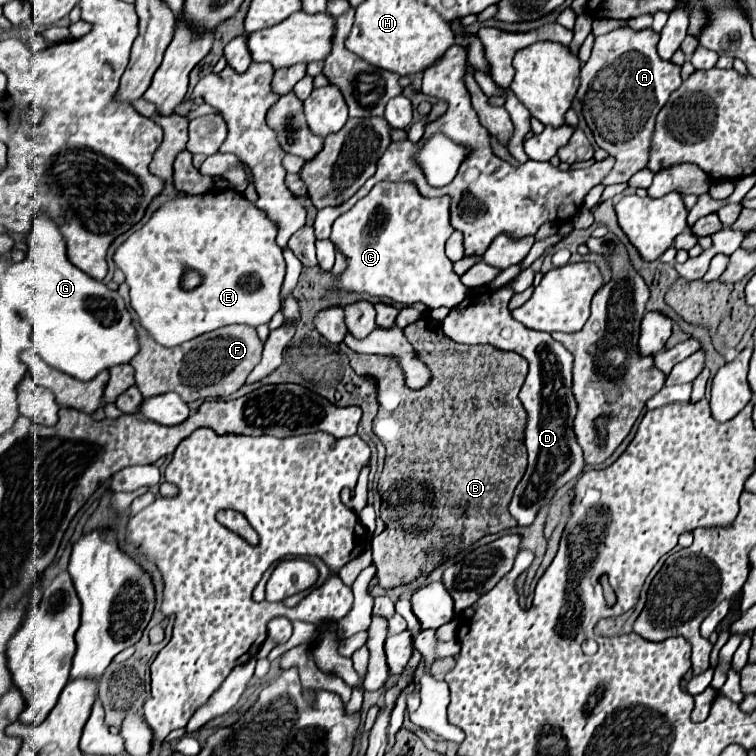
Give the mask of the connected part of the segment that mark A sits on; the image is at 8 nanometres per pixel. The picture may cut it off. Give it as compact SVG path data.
M620 27L594 39L592 55L582 67L582 83L576 97L582 103L584 119L596 139L596 145L616 159L616 165L602 181L604 187L626 183L636 171L646 167L654 119L670 93L682 83L680 67L670 61L662 61L656 55L656 43L658 35L652 29L632 31L628 27Z

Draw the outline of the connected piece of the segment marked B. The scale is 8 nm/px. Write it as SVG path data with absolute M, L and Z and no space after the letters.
M422 317L418 323L412 323L404 329L406 339L420 351L420 359L426 363L426 367L432 373L432 381L428 387L420 389L420 391L412 391L404 385L404 375L400 375L400 367L396 367L396 363L392 363L392 359L380 359L378 355L360 355L360 353L352 353L344 343L340 345L340 349L348 355L350 359L350 367L356 371L356 375L360 377L368 377L376 383L376 397L378 397L378 415L374 419L374 433L378 435L378 439L384 443L386 447L386 465L378 483L378 491L382 497L382 507L380 507L380 517L386 523L384 533L376 535L372 539L372 555L374 555L374 565L378 567L376 577L378 583L384 589L402 585L402 583L410 583L414 581L418 575L428 575L434 567L438 567L442 561L446 561L448 557L454 557L458 551L462 551L464 547L472 545L474 541L478 541L480 537L488 535L488 533L500 533L506 529L514 529L518 523L516 519L510 515L508 511L508 503L512 499L512 493L516 489L516 485L520 483L524 471L526 471L526 455L524 455L524 423L526 423L526 415L524 415L524 407L518 399L520 387L526 379L528 373L528 363L524 357L516 355L514 351L496 351L494 347L488 345L460 345L460 343L452 343L442 331L440 331L440 323L436 323L430 317Z

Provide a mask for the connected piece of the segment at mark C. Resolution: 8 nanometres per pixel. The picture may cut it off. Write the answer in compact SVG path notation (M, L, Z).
M378 183L372 191L362 197L350 211L340 215L330 233L334 247L346 257L346 269L336 277L330 293L356 293L370 295L378 299L390 299L402 305L422 303L428 309L436 307L456 307L468 295L468 289L460 283L460 277L452 271L452 261L444 255L444 243L452 235L452 225L448 223L448 197L428 199L420 197L416 187L410 183Z

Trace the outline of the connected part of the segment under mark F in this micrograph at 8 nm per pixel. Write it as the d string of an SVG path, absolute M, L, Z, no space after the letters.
M228 325L212 333L204 333L184 345L166 349L158 345L146 329L138 327L140 355L132 359L136 371L136 385L144 397L156 397L162 393L178 393L186 403L196 399L226 399L230 393L238 391L250 371L262 359L264 343L258 339L254 327Z

